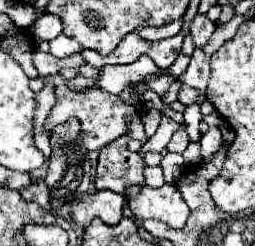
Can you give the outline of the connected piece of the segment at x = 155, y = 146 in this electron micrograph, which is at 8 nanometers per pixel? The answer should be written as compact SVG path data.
M162 116L162 122L160 122L156 134L148 142L144 142L144 146L140 148L138 154L144 156L148 152L160 152L162 148L166 148L166 144L170 142L170 138L172 138L172 134L174 134L176 128L178 128L178 124L174 120L170 120L168 116Z

